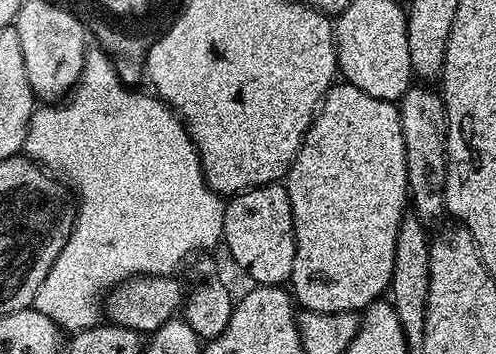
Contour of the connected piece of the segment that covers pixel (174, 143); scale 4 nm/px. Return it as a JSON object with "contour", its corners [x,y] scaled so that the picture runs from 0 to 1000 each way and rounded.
{"contour":[[[183,136],[177,138],[175,158],[167,169],[167,212],[151,234],[149,254],[133,268],[131,282],[121,285],[117,294],[81,297],[71,319],[63,325],[63,347],[54,364],[54,393],[46,398],[46,424],[52,444],[60,446],[65,458],[77,458],[81,469],[97,483],[133,506],[147,528],[149,556],[151,548],[159,556],[159,593],[153,590],[149,596],[151,638],[143,650],[139,678],[131,689],[131,701],[123,701],[107,757],[99,757],[99,780],[91,780],[91,791],[83,802],[67,856],[67,873],[91,893],[99,893],[99,904],[107,904],[121,935],[127,938],[135,938],[135,932],[157,938],[177,932],[183,921],[202,918],[204,879],[210,873],[212,845],[218,828],[230,819],[240,799],[274,780],[351,777],[355,771],[353,760],[383,718],[393,718],[399,706],[425,706],[433,692],[440,698],[450,667],[452,562],[421,531],[421,520],[409,494],[401,432],[381,384],[381,373],[369,356],[367,333],[327,277],[310,263],[278,266],[280,260],[278,251],[250,243],[248,229],[240,223],[232,195],[224,189],[224,172],[216,167],[216,155],[208,150],[206,138]]]}

